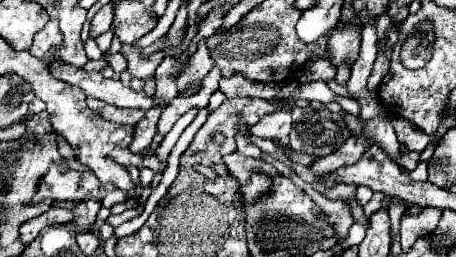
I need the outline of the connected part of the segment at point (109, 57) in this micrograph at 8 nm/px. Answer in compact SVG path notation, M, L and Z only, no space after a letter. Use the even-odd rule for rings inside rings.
M105 54L105 60L107 60L109 66L115 70L115 74L125 72L125 68L127 68L127 62L125 62L125 58L123 58L121 54Z

